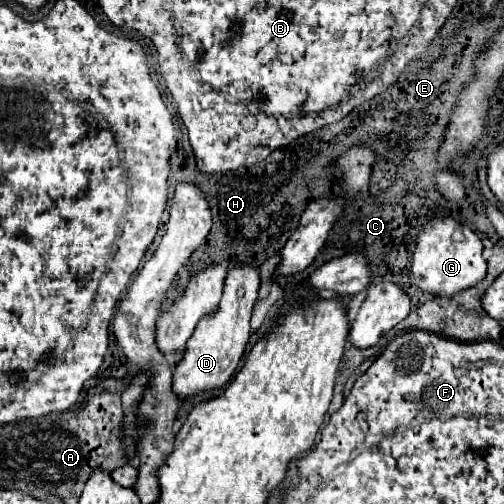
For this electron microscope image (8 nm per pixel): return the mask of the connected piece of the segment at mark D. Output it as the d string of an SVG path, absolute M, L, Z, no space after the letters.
M238 265L228 269L224 293L220 299L220 309L212 317L204 317L204 321L200 321L196 333L188 341L184 359L174 369L172 391L180 399L212 395L220 387L224 387L226 381L232 377L250 337L250 315L258 299L258 287L260 287L260 275L254 267Z

